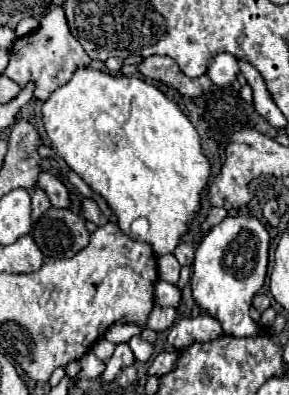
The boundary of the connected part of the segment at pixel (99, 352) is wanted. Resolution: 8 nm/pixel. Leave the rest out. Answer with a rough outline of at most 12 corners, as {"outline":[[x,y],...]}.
{"outline":[[100,339],[92,351],[100,361],[110,359],[114,347],[110,341]]}

